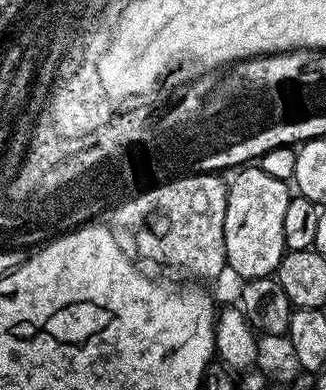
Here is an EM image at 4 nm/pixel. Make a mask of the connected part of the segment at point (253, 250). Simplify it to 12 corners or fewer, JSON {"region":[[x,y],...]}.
{"region":[[245,165],[227,183],[224,261],[275,275],[289,183]]}

